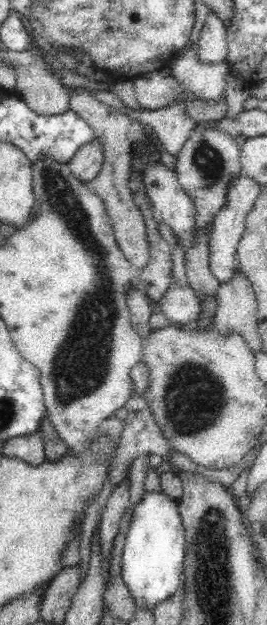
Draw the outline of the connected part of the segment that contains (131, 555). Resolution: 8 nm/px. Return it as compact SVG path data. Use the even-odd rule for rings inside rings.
M145 491L137 501L130 520L123 551L122 573L138 609L154 609L179 588L184 574L185 527L177 499L160 491Z

